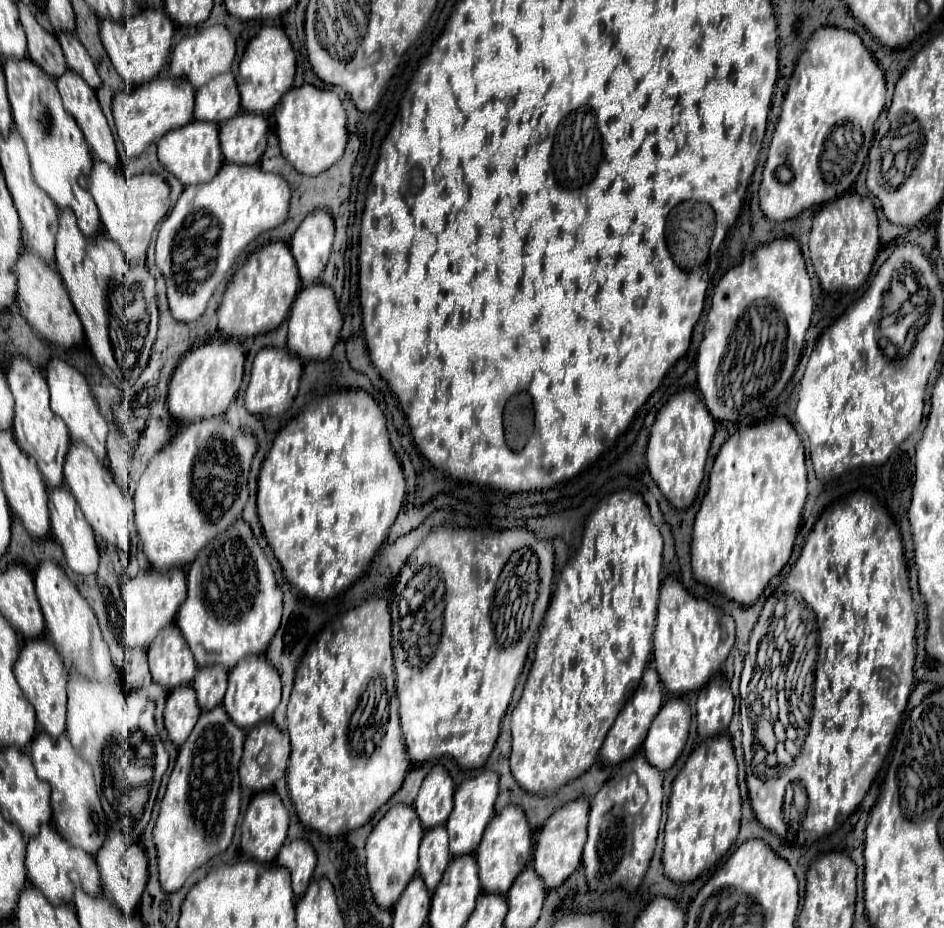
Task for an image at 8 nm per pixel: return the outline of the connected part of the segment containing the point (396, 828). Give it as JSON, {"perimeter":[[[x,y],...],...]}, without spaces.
{"perimeter":[[[395,804],[387,810],[387,814],[375,824],[373,832],[367,838],[367,874],[369,886],[375,902],[381,908],[393,908],[397,898],[401,896],[407,882],[415,876],[419,868],[417,852],[423,838],[423,826],[413,806]]]}

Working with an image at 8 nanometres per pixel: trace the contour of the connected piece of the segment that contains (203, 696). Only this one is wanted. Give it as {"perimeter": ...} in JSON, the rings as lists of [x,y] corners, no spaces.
{"perimeter":[[[205,666],[197,670],[193,688],[201,710],[211,710],[223,702],[223,690],[227,688],[227,670],[223,666]]]}

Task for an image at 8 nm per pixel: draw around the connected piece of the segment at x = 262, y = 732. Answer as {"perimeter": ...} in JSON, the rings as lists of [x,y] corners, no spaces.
{"perimeter":[[[271,720],[261,722],[259,726],[253,726],[247,732],[245,746],[243,746],[243,758],[241,758],[241,766],[239,766],[241,784],[255,790],[255,792],[273,788],[273,784],[285,774],[285,768],[289,762],[289,752],[291,752],[291,746],[289,746],[287,732],[283,732]]]}

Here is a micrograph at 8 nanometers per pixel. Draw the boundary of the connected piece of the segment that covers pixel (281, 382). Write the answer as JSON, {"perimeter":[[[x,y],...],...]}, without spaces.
{"perimeter":[[[275,346],[261,348],[255,356],[251,380],[245,392],[247,410],[253,414],[269,414],[269,416],[277,416],[285,412],[297,394],[301,374],[303,374],[303,360],[291,354],[287,348],[275,348]]]}

